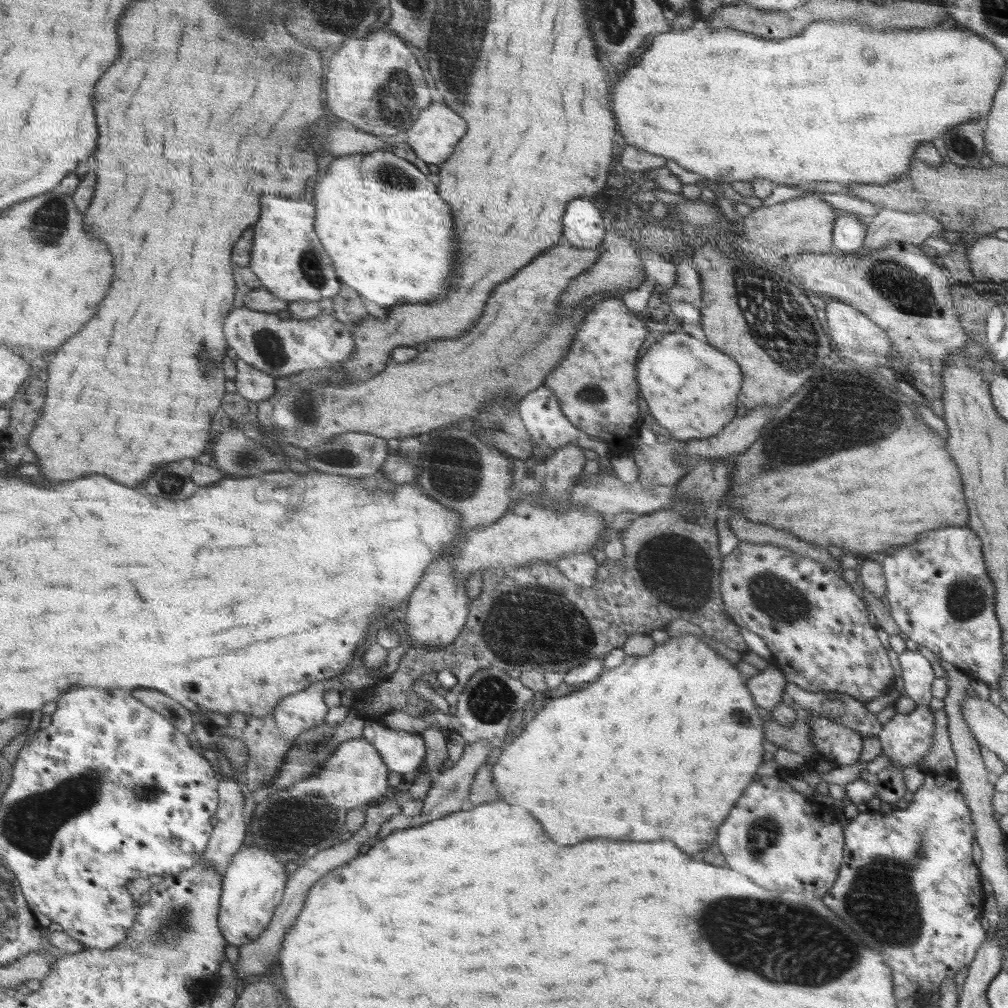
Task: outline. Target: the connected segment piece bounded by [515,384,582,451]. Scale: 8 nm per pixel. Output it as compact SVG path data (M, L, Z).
M542 384L516 403L527 434L536 446L544 444L554 451L567 444L582 446L582 431L563 413L559 402L559 398Z

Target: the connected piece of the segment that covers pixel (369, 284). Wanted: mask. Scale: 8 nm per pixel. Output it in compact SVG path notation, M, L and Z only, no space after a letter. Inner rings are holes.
M376 150L376 154L355 154L354 156L346 156L346 158L336 158L330 166L326 176L318 178L318 182L314 184L315 203L315 233L320 234L320 243L324 242L324 251L328 250L327 255L332 258L332 262L336 262L335 274L340 274L339 280L344 286L350 286L354 290L355 295L362 295L364 298L379 304L380 306L391 307L394 304L402 304L402 302L426 302L426 300L436 300L442 298L450 286L450 278L452 278L452 264L456 260L456 252L454 252L454 222L452 222L452 214L450 214L450 206L440 198L436 192L436 186L432 182L428 182L428 178L416 168L415 164L408 162L399 154L394 152L382 152Z

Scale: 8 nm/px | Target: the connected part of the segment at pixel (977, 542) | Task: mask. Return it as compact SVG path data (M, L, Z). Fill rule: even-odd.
M950 526L927 532L920 541L900 545L896 551L888 551L882 564L887 585L886 600L891 617L901 633L941 659L960 667L973 679L996 687L1003 678L1004 653L1002 652L1002 631L994 612L994 583L987 575L983 559L981 540L970 528Z

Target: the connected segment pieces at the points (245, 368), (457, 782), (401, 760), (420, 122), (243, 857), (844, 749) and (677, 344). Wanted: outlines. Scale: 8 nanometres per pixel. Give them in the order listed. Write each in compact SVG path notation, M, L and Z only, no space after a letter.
M238 359L237 365L239 375L237 376L237 385L239 393L248 398L248 400L259 403L271 397L276 390L276 378L258 370L255 366L249 365L244 359Z
M485 740L466 744L464 752L458 762L454 763L451 768L443 770L438 776L436 776L436 778L433 779L433 783L429 786L426 798L423 800L423 812L411 817L406 817L402 813L391 816L386 822L384 822L384 824L382 824L376 836L370 840L367 846L376 844L379 840L384 839L385 836L388 836L391 832L419 827L427 822L438 820L447 814L460 811L462 803L466 800L466 798L468 798L469 792L471 791L476 771L486 763L486 757L491 752L493 752L493 746Z
M368 722L363 738L382 754L388 770L402 775L421 769L427 756L427 747L419 734L392 730L380 722Z
M431 104L406 132L406 142L423 165L441 165L466 134L466 121L444 104Z
M247 842L236 855L225 878L219 918L220 929L230 945L242 948L264 932L279 902L283 900L287 882L290 880L290 875L284 872L284 865L286 864L282 864L274 854L258 848L253 842Z
M810 712L804 721L812 731L811 743L821 752L820 757L824 761L835 765L859 762L862 738L856 732L818 713Z
M673 330L663 335L660 342L648 348L640 358L637 370L640 380L641 396L648 402L644 411L652 414L660 426L667 428L672 439L687 441L690 439L710 438L724 429L736 416L736 400L742 384L740 366L714 346L692 338L684 330Z

